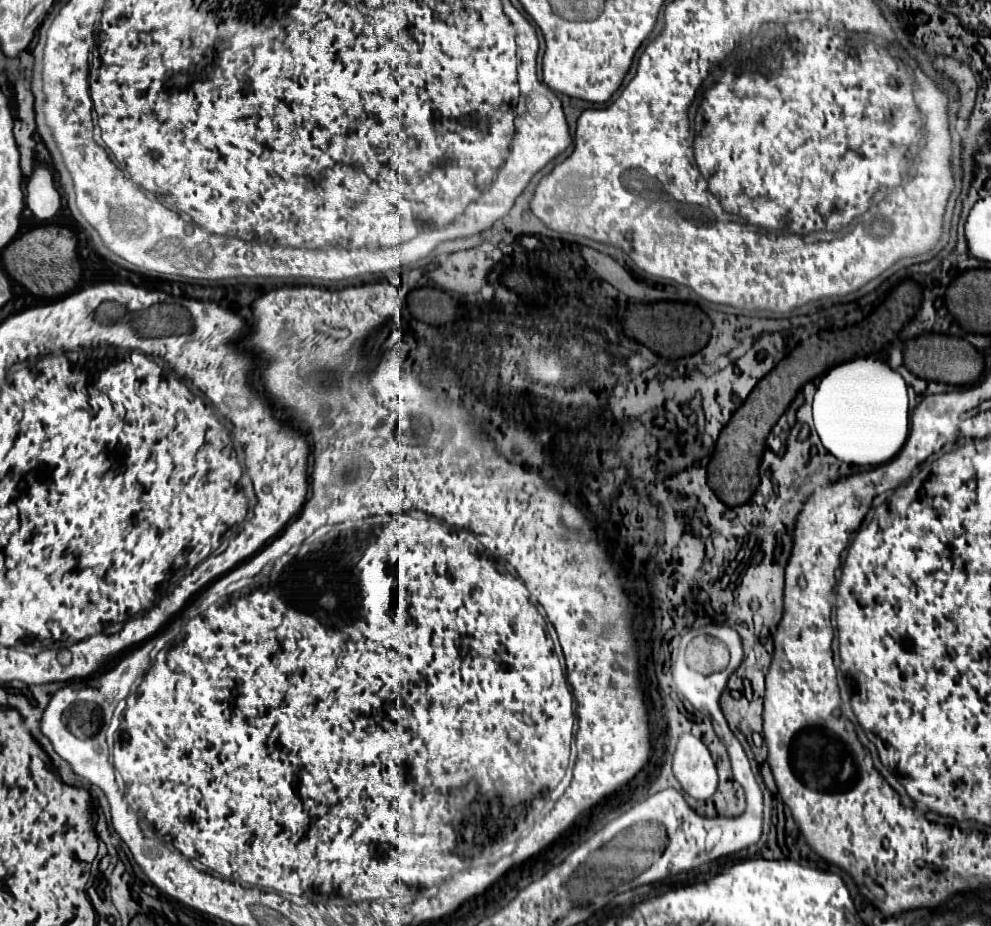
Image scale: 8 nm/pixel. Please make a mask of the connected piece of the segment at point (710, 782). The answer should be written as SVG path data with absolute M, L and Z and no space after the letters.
M681 734L673 756L673 772L681 788L699 800L711 798L717 790L717 770L707 746L691 736Z

